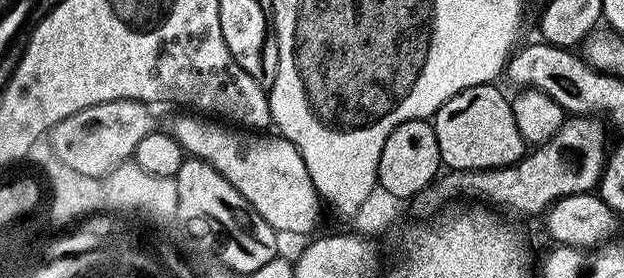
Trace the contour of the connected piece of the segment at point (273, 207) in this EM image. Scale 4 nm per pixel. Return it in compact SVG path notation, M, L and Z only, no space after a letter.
M191 116L179 122L177 137L190 157L217 168L245 200L277 232L307 234L319 222L320 196L301 152L282 136L262 138L259 132L228 128L207 116Z

